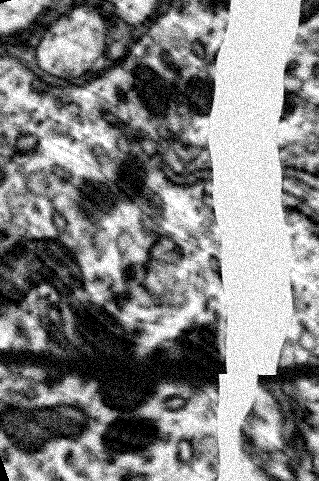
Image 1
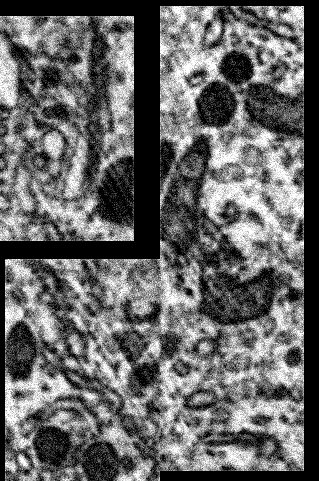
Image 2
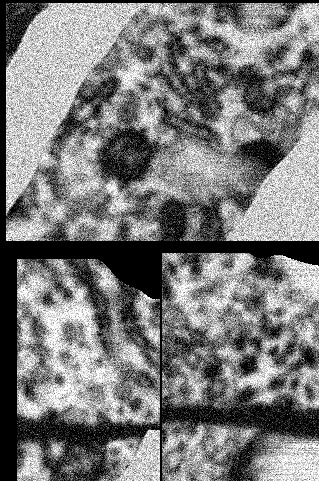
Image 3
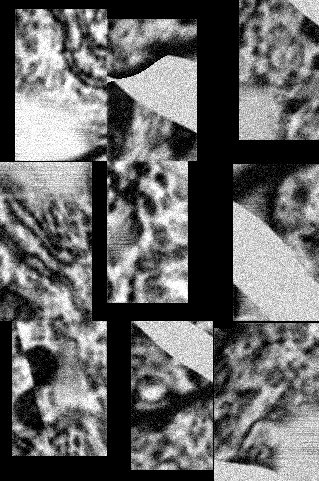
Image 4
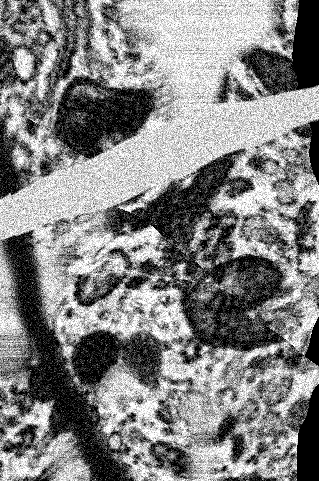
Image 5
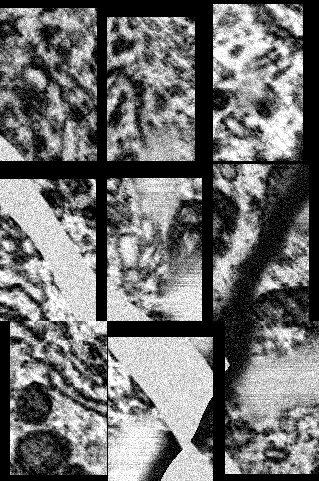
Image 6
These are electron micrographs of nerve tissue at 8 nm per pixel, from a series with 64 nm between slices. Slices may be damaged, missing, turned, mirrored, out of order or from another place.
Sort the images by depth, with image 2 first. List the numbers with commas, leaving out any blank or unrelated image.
2, 1, 5, 6, 3, 4

